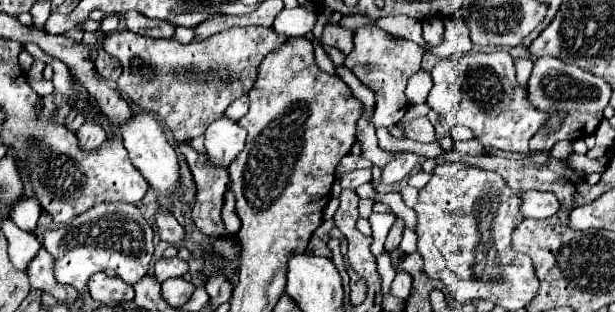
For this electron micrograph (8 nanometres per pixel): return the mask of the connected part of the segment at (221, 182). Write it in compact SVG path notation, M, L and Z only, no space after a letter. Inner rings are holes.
M189 140L187 144L179 144L179 150L187 158L187 164L197 182L197 202L191 212L195 226L211 238L227 234L221 222L221 208L225 204L225 192L231 188L229 170L211 168L211 164L207 164L207 152L197 152Z

